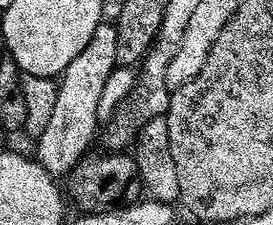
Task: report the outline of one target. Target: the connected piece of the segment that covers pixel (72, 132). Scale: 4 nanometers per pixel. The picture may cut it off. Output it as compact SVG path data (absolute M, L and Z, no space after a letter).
M101 23L97 31L93 31L93 39L85 43L81 55L65 67L58 78L53 103L53 115L49 115L49 123L45 123L45 131L34 138L33 156L36 161L49 171L56 179L66 178L72 167L77 164L84 153L92 148L95 132L101 128L97 105L101 103L101 91L105 91L105 79L117 68L117 31L114 24Z

